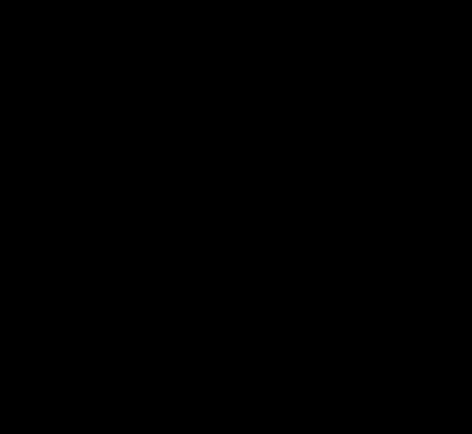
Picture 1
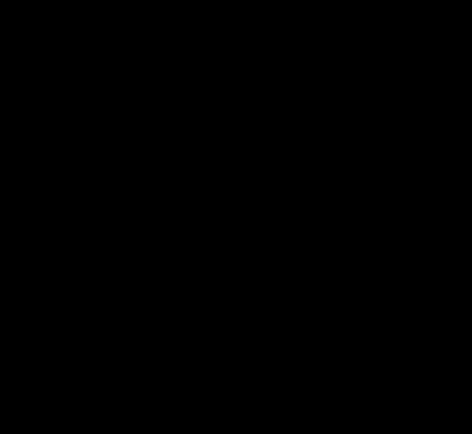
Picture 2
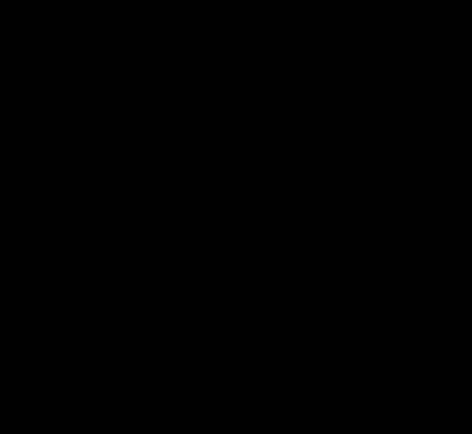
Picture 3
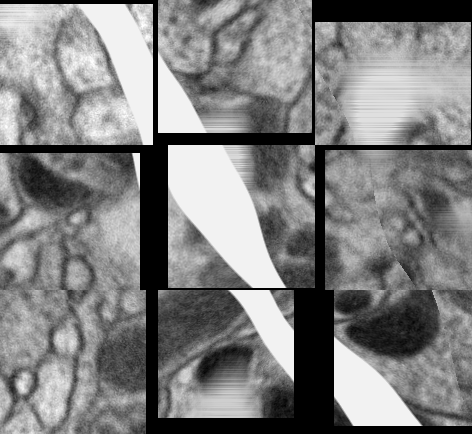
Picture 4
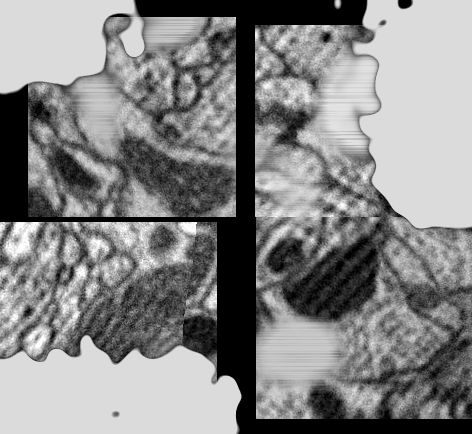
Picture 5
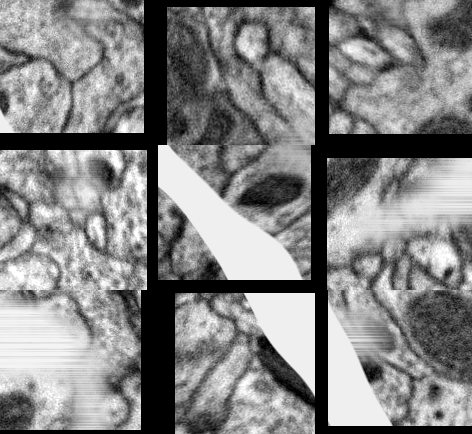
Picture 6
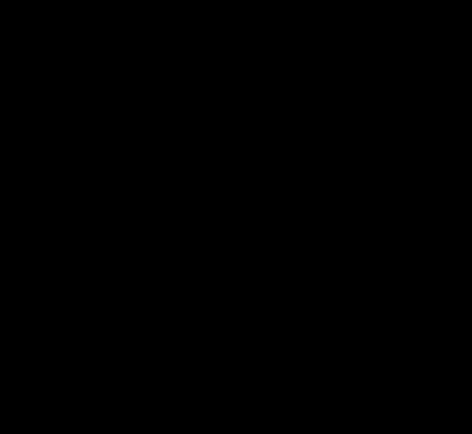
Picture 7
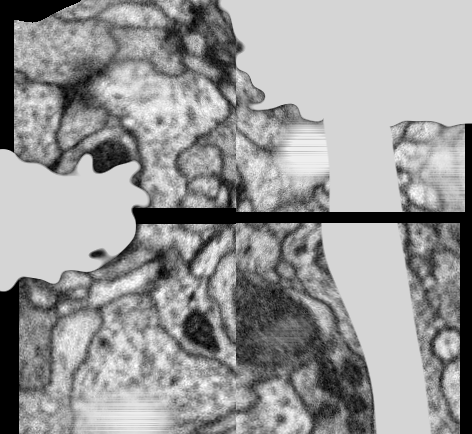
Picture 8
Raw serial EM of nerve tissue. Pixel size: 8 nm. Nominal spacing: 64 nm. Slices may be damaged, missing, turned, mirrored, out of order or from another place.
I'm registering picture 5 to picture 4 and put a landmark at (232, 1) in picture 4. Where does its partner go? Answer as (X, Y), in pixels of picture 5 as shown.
(191, 52)

